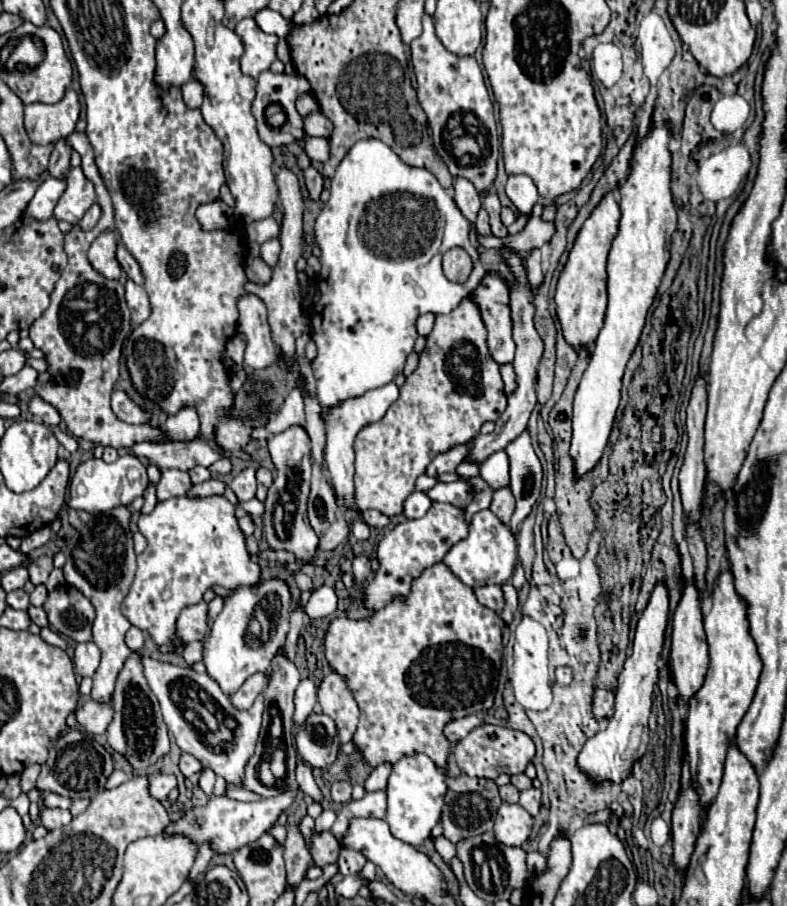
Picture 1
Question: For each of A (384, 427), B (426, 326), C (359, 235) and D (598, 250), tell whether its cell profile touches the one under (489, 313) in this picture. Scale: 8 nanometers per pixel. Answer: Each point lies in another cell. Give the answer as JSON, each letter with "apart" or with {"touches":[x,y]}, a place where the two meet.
{"A":{"touches":[486,330]},"B":"apart","C":{"touches":[480,284]},"D":"apart"}

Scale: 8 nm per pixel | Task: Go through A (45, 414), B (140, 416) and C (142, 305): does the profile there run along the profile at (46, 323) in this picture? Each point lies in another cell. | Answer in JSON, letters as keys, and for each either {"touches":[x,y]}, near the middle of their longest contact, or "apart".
{"A":{"touches":[53,406]},"B":{"touches":[118,417]},"C":{"touches":[127,305]}}

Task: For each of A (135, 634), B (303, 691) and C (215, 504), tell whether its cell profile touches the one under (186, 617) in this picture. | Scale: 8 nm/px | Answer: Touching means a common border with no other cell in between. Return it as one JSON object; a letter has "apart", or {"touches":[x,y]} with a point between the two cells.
{"A":"apart","B":"apart","C":{"touches":[178,616]}}

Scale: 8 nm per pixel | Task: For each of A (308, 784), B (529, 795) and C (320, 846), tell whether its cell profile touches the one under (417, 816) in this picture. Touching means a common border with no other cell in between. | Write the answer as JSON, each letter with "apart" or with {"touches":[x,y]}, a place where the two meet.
{"A":"apart","B":"apart","C":"apart"}

